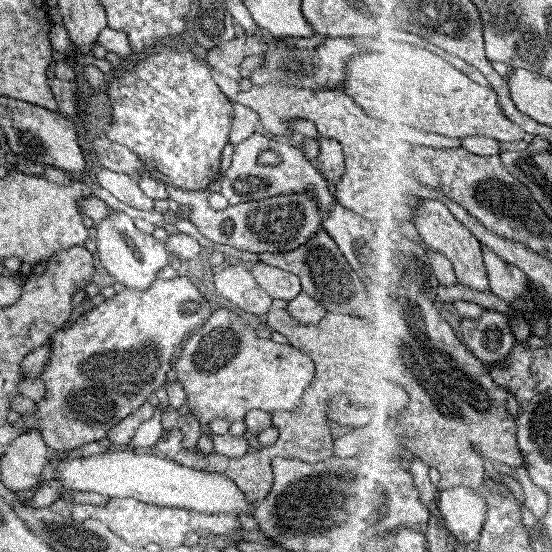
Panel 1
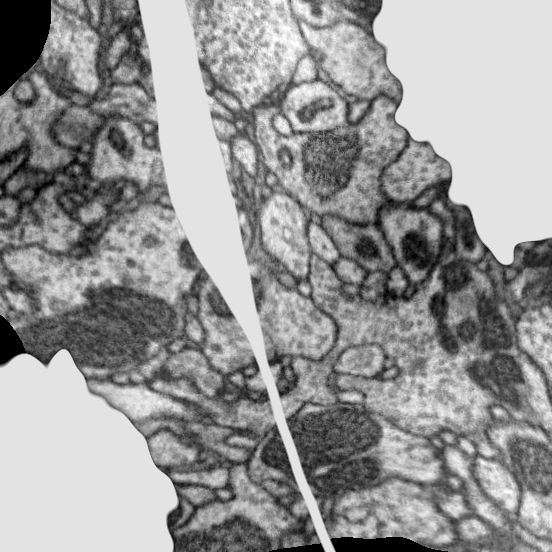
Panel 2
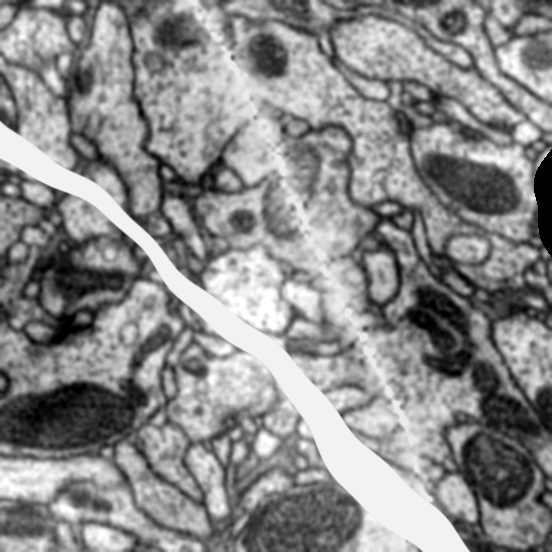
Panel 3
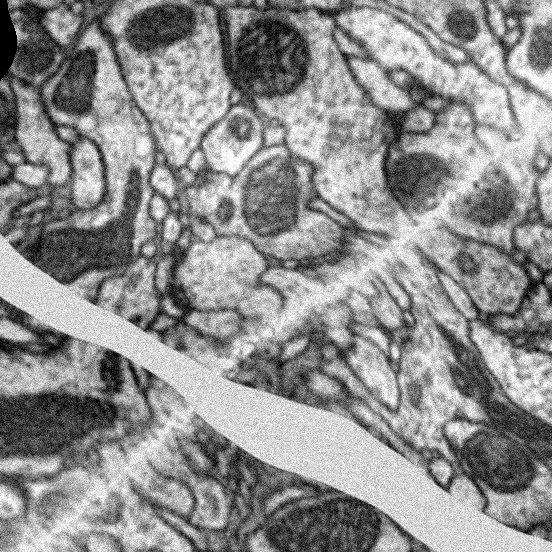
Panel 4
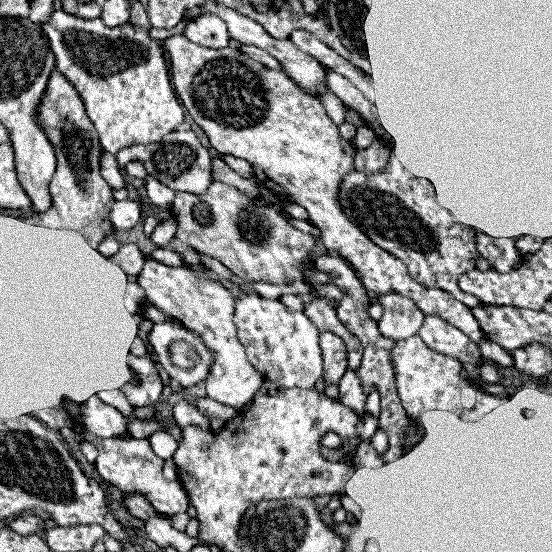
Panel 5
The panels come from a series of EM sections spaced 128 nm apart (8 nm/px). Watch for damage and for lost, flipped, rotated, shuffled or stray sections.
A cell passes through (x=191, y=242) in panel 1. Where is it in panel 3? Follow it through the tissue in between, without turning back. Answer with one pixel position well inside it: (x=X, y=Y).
(x=182, y=221)

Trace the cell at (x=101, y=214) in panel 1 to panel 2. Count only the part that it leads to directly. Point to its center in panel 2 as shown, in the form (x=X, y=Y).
(x=75, y=125)

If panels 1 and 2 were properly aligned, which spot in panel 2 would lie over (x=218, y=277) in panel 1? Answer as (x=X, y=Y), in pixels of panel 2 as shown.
(x=273, y=203)

